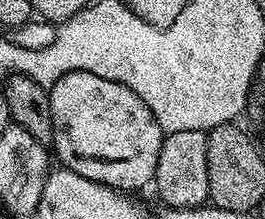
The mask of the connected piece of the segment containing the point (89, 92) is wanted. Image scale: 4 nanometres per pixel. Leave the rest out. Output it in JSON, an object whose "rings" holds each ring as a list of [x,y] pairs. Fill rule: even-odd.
{"rings":[[[73,71],[63,73],[61,79],[49,89],[49,111],[53,117],[53,135],[50,144],[54,156],[59,156],[58,164],[65,169],[77,171],[77,175],[85,175],[85,179],[93,179],[97,183],[107,185],[120,191],[135,191],[152,184],[157,171],[157,155],[161,155],[161,143],[165,136],[157,123],[153,111],[136,93],[129,91],[116,81],[101,79],[101,75],[93,75],[89,71]]]}

